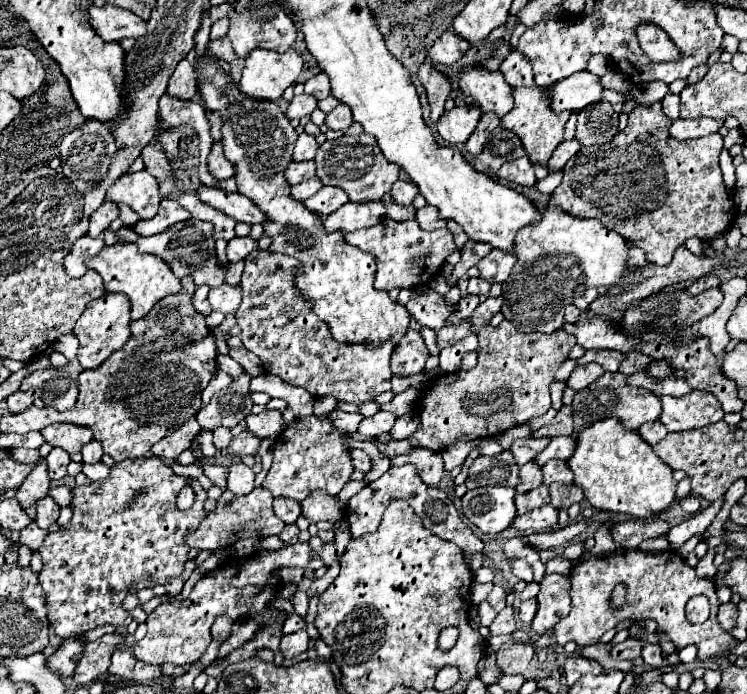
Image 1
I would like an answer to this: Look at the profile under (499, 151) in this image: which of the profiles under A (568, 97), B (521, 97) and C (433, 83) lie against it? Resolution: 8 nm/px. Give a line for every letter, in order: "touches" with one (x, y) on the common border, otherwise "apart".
A: apart
B: touches (517, 136)
C: apart

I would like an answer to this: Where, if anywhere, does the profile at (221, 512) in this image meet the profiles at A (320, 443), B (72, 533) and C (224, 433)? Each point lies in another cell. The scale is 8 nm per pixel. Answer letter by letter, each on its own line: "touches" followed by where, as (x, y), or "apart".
A: touches (268, 491)
B: touches (193, 531)
C: apart

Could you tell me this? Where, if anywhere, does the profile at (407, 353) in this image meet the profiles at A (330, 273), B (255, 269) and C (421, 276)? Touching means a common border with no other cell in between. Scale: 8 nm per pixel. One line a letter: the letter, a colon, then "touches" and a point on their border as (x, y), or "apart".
A: touches (402, 338)
B: touches (389, 362)
C: apart

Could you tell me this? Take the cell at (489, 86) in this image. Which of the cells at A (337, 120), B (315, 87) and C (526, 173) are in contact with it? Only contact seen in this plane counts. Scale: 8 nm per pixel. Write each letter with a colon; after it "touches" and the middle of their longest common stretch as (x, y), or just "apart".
A: apart
B: apart
C: apart

